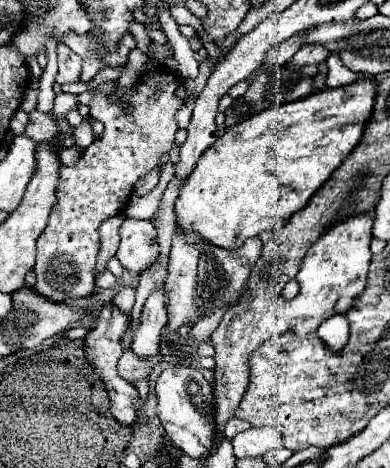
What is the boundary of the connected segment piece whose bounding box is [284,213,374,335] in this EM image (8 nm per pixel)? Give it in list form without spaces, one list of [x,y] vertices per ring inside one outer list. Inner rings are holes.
[[[352,215],[352,219],[340,219],[320,235],[320,239],[308,249],[302,259],[296,281],[300,293],[286,303],[286,317],[290,321],[290,331],[306,335],[318,329],[318,325],[334,315],[346,313],[352,307],[356,295],[366,287],[366,273],[372,259],[370,241],[372,241],[372,223],[374,215]]]

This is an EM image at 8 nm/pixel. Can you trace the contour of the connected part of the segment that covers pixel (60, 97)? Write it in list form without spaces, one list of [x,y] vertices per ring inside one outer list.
[[[58,93],[56,99],[54,99],[54,107],[50,111],[50,117],[58,123],[60,119],[66,119],[66,115],[72,111],[72,109],[78,109],[80,101],[78,101],[78,95],[74,93]]]

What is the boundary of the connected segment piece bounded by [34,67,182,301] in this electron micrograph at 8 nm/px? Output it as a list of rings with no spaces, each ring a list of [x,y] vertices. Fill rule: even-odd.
[[[160,67],[146,73],[118,103],[108,103],[108,95],[116,89],[116,83],[110,81],[96,89],[98,95],[90,103],[90,115],[104,123],[104,133],[84,149],[76,165],[60,167],[56,203],[44,233],[38,237],[34,271],[36,291],[40,295],[52,301],[68,301],[92,293],[96,253],[100,247],[98,227],[104,221],[104,215],[118,215],[128,205],[134,183],[150,173],[160,157],[174,145],[174,135],[178,131],[174,113],[182,105],[182,99],[174,95],[178,85],[180,77],[166,71],[166,67]],[[126,99],[134,107],[132,113],[122,111]]]

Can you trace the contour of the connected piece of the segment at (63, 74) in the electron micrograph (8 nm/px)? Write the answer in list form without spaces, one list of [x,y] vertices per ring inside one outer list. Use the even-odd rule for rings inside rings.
[[[58,43],[58,77],[56,81],[60,85],[78,81],[82,73],[82,57],[76,55],[68,45]]]

